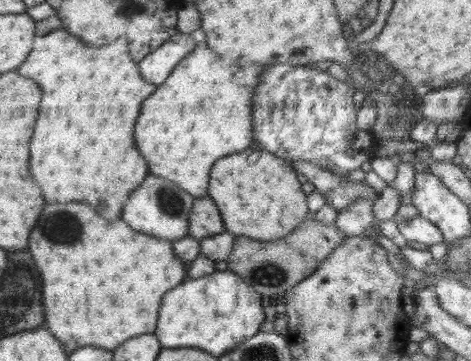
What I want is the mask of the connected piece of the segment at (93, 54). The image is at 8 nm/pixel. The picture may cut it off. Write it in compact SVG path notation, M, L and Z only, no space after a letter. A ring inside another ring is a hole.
M59 27L57 30L53 30L44 36L36 36L33 42L33 49L29 52L25 61L16 69L16 72L21 73L23 77L33 79L43 89L43 99L41 99L41 105L39 105L39 117L35 121L35 131L33 131L33 137L31 137L31 143L29 143L29 147L31 147L29 173L33 175L33 183L37 183L41 187L45 201L47 203L67 203L67 201L81 201L83 203L83 195L85 195L85 203L89 203L93 209L97 209L97 213L101 213L101 217L105 217L109 221L117 221L121 217L121 209L123 209L127 197L147 177L147 163L139 155L139 151L133 147L135 145L135 141L133 141L133 125L135 125L135 119L139 117L141 103L157 89L154 83L150 81L147 83L147 81L141 79L137 63L133 63L131 57L129 57L129 53L127 53L127 40L121 37L116 39L115 43L111 43L111 45L95 49L95 47L89 47L83 41L75 39L74 35Z

